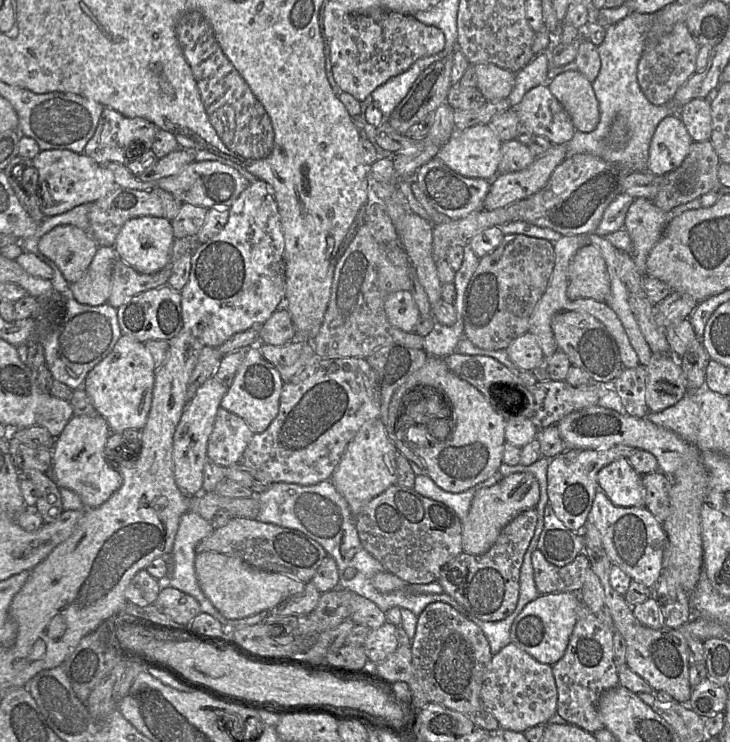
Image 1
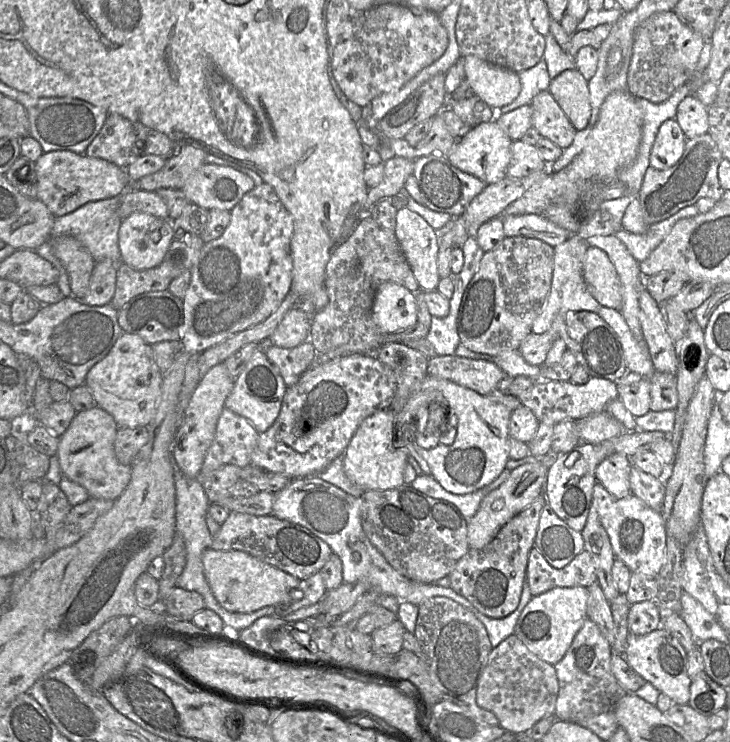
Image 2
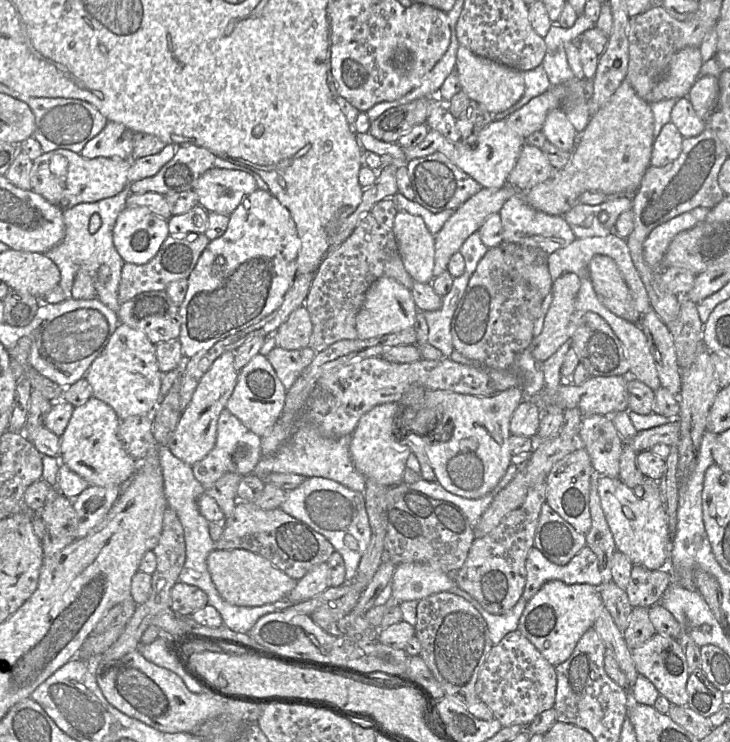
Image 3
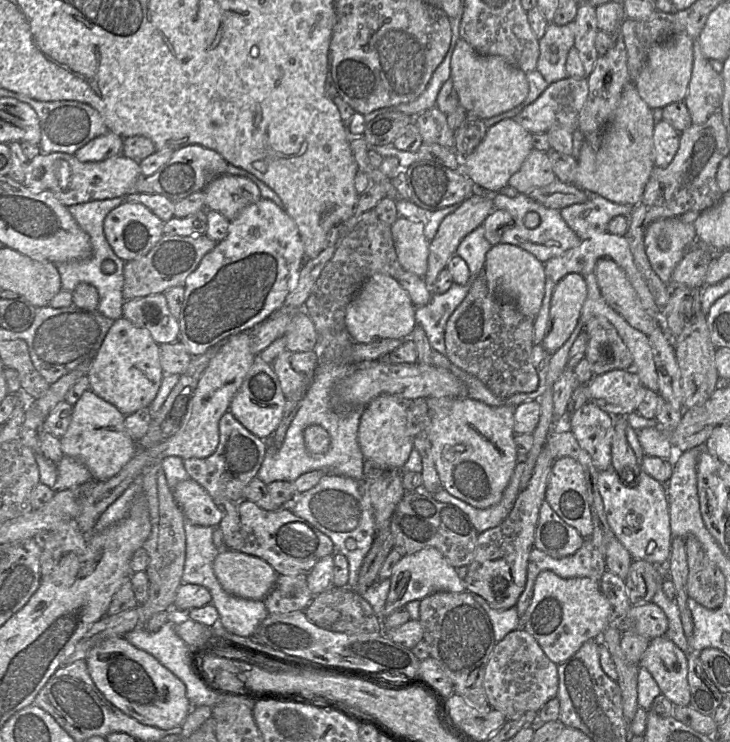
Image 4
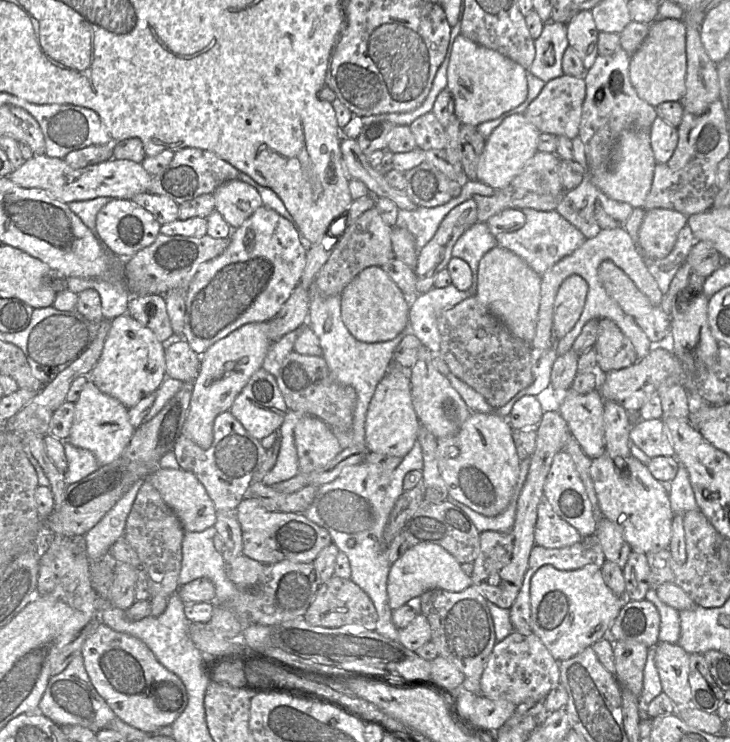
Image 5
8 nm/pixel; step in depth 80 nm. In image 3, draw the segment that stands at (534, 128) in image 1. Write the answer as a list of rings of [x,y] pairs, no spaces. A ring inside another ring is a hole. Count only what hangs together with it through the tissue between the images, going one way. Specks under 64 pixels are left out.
[[[562,108],[551,110],[541,129],[546,139],[562,151],[575,148],[576,130]]]

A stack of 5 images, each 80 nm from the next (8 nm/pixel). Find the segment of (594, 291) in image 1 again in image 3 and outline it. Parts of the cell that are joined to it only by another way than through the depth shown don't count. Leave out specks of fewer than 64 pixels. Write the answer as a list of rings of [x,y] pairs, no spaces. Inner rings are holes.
[[[597,254],[590,260],[588,270],[598,300],[617,316],[639,324],[643,315],[635,309],[630,290],[615,261]]]

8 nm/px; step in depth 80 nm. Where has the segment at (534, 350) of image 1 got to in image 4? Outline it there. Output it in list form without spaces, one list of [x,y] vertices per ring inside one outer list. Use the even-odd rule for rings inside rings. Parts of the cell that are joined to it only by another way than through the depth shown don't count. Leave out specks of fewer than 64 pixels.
[[[569,273],[557,283],[545,336],[540,343],[550,354],[558,350],[574,331],[586,297],[587,286],[578,273]]]

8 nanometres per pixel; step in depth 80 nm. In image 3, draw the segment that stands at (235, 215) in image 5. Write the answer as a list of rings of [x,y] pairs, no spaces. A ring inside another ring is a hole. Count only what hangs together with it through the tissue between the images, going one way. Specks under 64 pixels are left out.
[[[213,167],[198,178],[193,191],[198,196],[198,205],[207,212],[230,216],[242,200],[257,189],[254,178],[245,172]]]

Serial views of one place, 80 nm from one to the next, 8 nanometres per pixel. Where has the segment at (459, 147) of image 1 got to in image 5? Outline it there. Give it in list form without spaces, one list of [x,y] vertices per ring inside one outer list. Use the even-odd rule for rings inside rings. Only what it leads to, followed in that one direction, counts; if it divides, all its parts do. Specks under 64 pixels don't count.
[[[514,114],[504,119],[485,140],[485,146],[477,164],[477,180],[494,190],[510,187],[513,179],[522,172],[528,161],[538,151],[540,134],[541,132],[523,114]]]

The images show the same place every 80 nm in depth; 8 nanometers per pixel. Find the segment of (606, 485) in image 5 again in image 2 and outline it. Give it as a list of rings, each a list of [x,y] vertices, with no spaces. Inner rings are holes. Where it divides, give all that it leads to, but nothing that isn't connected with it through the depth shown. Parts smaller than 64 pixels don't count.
[[[599,482],[594,485],[591,505],[596,507],[600,522],[609,536],[615,558],[621,560],[631,572],[657,578],[666,553],[667,533],[662,513],[649,507],[634,494],[615,498]]]

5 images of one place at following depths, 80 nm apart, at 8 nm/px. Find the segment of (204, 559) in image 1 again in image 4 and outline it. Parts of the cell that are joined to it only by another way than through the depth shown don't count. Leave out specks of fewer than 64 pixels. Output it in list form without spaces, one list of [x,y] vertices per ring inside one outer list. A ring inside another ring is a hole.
[[[230,549],[218,553],[213,570],[226,592],[256,601],[263,601],[267,597],[279,576],[264,560]]]

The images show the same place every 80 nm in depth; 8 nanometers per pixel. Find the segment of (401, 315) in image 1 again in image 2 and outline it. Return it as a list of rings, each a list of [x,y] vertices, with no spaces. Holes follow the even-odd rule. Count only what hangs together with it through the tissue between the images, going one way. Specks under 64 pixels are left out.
[[[394,282],[381,283],[376,290],[371,316],[382,334],[407,329],[418,322],[416,295]]]

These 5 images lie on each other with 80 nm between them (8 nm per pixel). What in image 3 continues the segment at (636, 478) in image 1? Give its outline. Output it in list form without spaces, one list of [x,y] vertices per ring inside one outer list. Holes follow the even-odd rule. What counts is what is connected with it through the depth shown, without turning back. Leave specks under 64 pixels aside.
[[[583,416],[578,442],[587,450],[596,475],[619,477],[619,461],[625,440],[616,430],[611,416]]]

